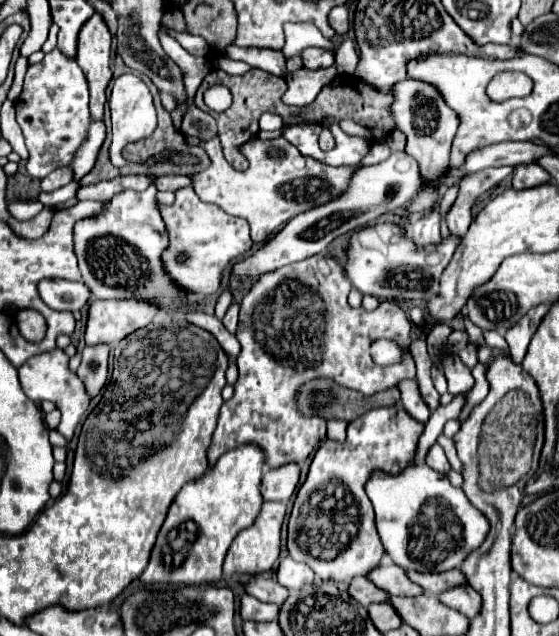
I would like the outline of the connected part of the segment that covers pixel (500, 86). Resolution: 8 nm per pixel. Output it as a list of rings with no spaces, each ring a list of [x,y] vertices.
[[[506,71],[498,73],[486,87],[486,93],[494,101],[510,99],[510,97],[526,97],[532,91],[532,81],[524,73]]]

